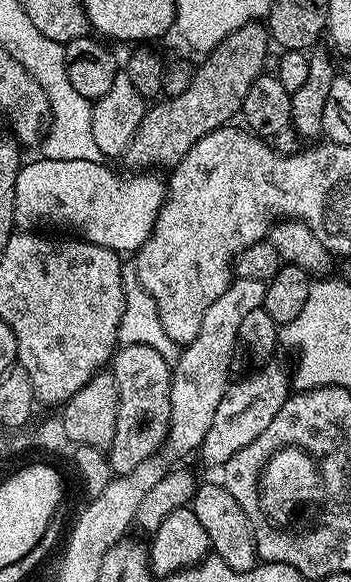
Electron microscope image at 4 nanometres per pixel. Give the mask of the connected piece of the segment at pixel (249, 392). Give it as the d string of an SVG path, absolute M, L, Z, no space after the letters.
M276 361L263 364L259 369L240 380L231 382L226 389L224 398L216 407L215 418L208 433L198 448L198 455L208 465L221 467L230 457L243 449L263 434L274 416L287 401L292 387L289 370L279 367Z

